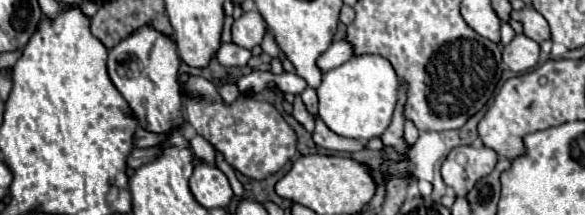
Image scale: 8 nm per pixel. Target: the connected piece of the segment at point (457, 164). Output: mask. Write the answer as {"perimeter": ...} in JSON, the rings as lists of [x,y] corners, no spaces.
{"perimeter":[[[457,146],[445,158],[441,166],[441,176],[443,176],[443,182],[451,186],[457,194],[467,194],[465,180],[475,182],[491,174],[495,164],[497,164],[497,154],[487,146],[483,148]]]}

